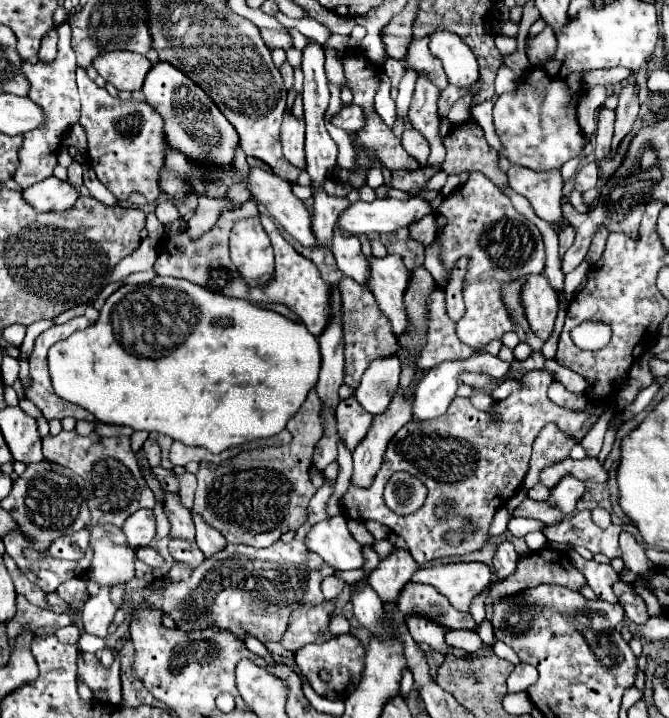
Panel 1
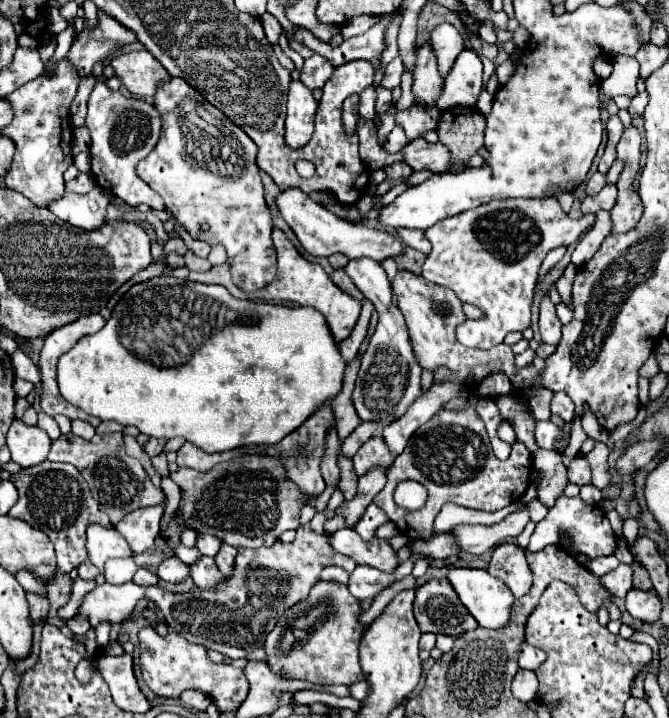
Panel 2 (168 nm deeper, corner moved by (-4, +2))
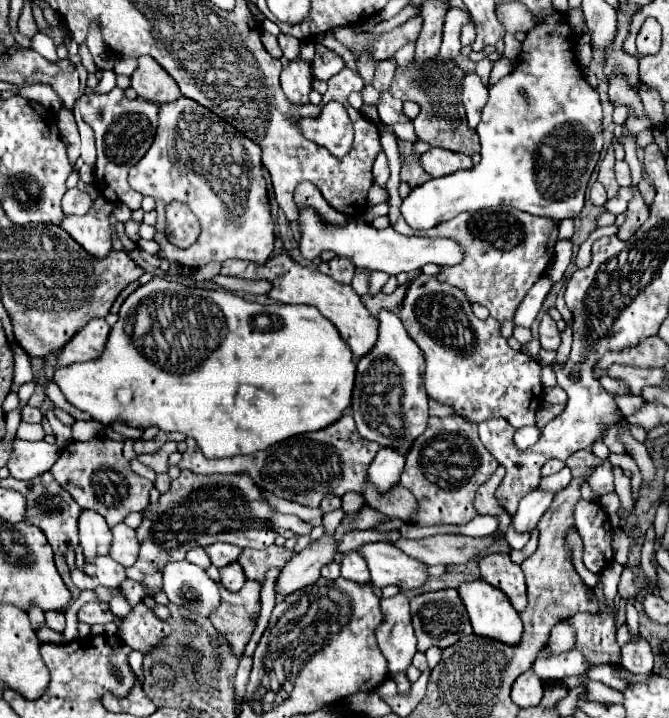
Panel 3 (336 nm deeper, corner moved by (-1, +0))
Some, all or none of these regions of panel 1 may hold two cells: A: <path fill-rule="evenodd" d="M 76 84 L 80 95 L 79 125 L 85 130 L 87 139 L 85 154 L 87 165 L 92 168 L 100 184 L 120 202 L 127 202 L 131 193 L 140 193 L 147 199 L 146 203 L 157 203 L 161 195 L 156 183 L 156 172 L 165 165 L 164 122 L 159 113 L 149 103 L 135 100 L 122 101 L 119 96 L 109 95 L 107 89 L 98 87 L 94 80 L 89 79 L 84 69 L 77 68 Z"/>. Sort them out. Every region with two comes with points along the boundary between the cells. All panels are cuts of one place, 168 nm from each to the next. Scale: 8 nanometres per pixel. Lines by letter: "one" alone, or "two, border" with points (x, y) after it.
A: one

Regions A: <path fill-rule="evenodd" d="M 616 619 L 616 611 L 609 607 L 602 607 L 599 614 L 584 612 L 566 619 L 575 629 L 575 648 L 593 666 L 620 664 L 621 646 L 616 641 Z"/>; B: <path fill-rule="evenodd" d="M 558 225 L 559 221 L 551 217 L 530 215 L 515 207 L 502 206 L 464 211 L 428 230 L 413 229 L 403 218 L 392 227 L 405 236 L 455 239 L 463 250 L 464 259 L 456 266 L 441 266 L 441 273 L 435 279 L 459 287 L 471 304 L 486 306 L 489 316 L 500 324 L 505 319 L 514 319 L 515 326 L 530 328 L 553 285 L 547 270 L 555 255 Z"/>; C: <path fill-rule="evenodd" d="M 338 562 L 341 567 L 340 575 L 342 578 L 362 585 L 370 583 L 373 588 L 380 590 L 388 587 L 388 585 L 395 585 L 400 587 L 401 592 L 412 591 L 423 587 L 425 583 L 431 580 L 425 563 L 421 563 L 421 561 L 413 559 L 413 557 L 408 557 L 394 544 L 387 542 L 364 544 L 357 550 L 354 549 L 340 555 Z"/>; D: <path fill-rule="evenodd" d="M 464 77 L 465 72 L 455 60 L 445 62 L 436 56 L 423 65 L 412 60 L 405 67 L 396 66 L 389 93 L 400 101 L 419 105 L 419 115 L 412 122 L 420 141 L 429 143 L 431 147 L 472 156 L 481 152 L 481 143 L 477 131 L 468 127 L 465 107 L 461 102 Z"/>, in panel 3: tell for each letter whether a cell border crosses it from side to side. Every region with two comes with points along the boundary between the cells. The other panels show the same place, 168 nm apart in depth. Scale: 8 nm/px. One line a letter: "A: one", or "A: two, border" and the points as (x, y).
A: one
B: two, border (546, 274), (527, 291), (513, 312), (513, 318)
C: two, border (357, 549), (367, 565), (370, 582)
D: one

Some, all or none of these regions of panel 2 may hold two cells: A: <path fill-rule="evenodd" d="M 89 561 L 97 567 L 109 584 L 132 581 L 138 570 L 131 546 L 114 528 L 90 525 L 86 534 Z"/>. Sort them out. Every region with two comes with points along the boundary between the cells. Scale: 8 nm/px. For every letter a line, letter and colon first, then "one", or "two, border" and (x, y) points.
A: two, border (132, 558), (113, 557), (109, 559), (104, 565), (102, 574)

